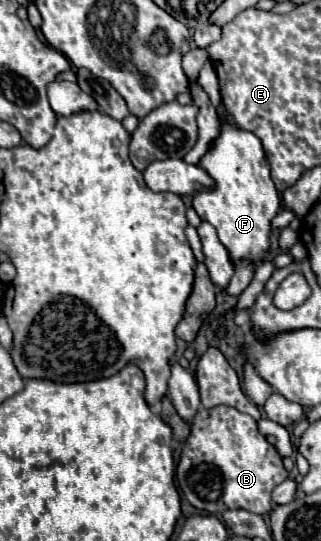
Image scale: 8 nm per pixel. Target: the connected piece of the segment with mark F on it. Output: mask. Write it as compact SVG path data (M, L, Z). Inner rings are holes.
M222 121L220 137L204 155L200 167L206 169L216 181L216 189L208 193L196 193L192 207L202 221L208 221L216 227L218 239L228 249L234 265L240 261L240 257L248 257L248 261L256 261L258 265L270 251L272 219L280 211L280 193L270 179L270 167L260 139L254 133L236 129Z

